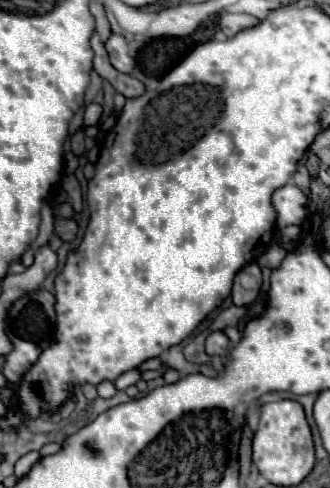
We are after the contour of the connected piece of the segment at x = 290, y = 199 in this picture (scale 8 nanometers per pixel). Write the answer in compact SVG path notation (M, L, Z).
M288 182L286 186L278 188L272 194L272 206L276 210L278 230L282 230L286 226L292 226L292 224L300 226L308 216L306 204L308 204L308 198L304 196L304 192L296 184Z

